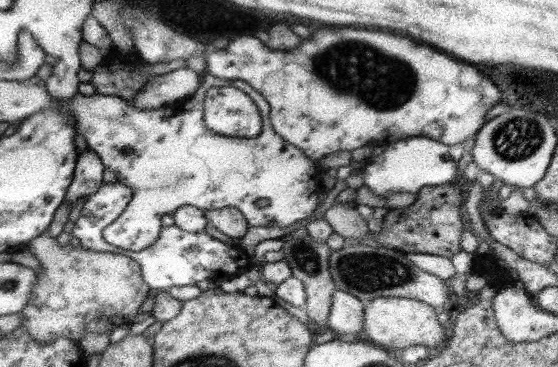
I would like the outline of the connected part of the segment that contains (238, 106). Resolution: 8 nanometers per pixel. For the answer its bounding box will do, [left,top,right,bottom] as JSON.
[203,87,262,137]

